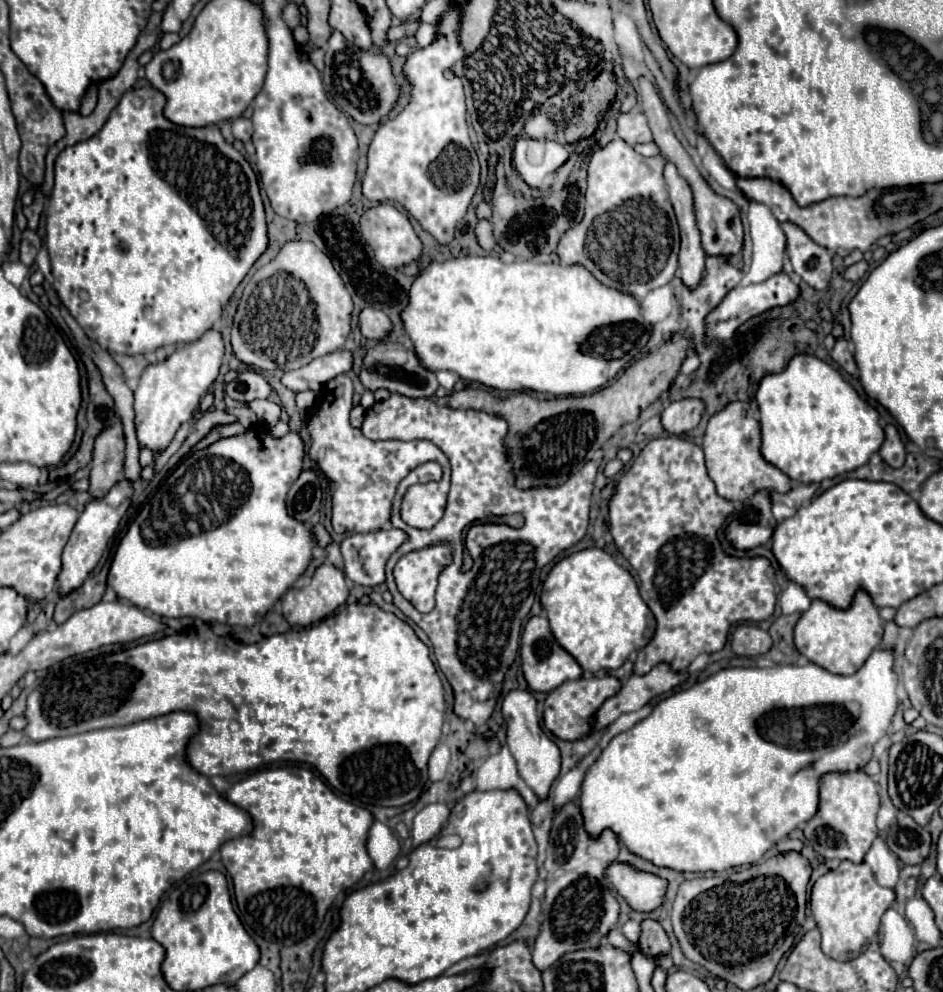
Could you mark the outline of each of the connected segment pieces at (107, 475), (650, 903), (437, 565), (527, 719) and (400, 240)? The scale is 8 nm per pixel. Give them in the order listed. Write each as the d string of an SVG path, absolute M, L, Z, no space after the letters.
M117 418L95 440L91 476L89 476L91 480L89 492L95 498L105 496L111 490L111 486L123 478L123 458L125 458L123 422L121 418Z
M619 862L609 866L607 876L633 910L649 912L663 902L667 882L661 880L659 876L637 872L629 864L619 864Z
M441 542L435 546L427 546L421 550L415 550L409 554L409 558L401 558L397 562L397 566L393 568L393 576L397 582L399 592L403 594L405 600L409 600L419 612L427 614L433 610L435 606L435 588L437 588L437 580L439 574L443 572L445 566L449 566L453 562L453 548L449 542Z
M511 690L503 698L501 712L507 722L507 746L513 758L517 760L519 776L531 786L531 790L539 798L545 798L553 780L559 776L561 756L559 756L559 748L555 746L555 742L549 740L547 734L541 730L539 716L537 716L537 700L527 690Z
M379 204L375 208L369 208L361 216L361 232L365 242L371 246L373 256L379 264L385 264L385 268L397 268L401 264L409 264L421 256L421 242L405 214L401 214L391 204Z

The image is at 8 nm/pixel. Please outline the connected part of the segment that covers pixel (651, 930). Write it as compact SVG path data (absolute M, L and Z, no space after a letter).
M645 918L641 922L641 938L639 938L641 952L643 952L643 946L647 946L647 956L651 958L669 954L669 936L665 934L665 930L657 920Z

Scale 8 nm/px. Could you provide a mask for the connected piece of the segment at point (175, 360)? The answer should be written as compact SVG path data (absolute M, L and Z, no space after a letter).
M219 330L205 332L199 340L177 348L163 362L149 364L135 390L135 426L137 440L141 446L151 448L153 452L167 448L173 440L177 428L187 422L193 410L199 406L199 400L207 394L211 384L215 382L219 368L225 356L225 342Z

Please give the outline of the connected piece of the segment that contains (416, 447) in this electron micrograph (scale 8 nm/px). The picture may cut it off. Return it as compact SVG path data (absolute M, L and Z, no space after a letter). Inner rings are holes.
M339 376L335 380L341 380L341 384L337 384L331 392L333 400L327 400L327 392L321 394L317 408L313 410L313 414L309 416L305 430L309 432L311 438L311 446L309 446L309 458L319 466L319 470L327 476L329 480L329 488L331 488L331 502L333 502L333 516L331 516L331 524L333 530L337 534L343 532L375 532L381 528L381 524L385 524L385 520L391 514L391 500L393 494L397 490L397 484L419 464L433 460L439 462L443 468L443 476L451 474L451 466L447 456L429 440L411 440L411 442L401 442L401 440L383 440L383 442L373 442L369 438L363 436L361 430L353 428L349 424L349 412L353 408L353 382L347 376Z

